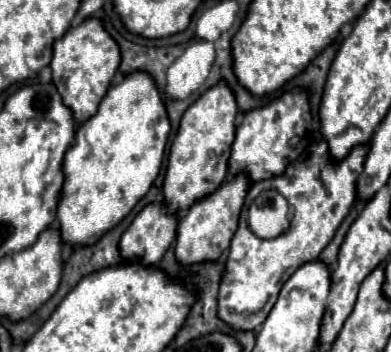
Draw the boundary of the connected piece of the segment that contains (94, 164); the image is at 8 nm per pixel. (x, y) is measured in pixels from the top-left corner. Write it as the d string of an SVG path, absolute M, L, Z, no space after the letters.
M136 71L132 75L126 75L108 91L98 107L98 113L76 129L74 145L64 155L64 187L60 191L60 203L56 209L60 237L64 239L64 243L78 247L80 243L96 243L96 239L100 239L104 231L110 231L134 209L134 205L146 195L146 191L158 177L168 133L170 121L160 93L148 73Z

